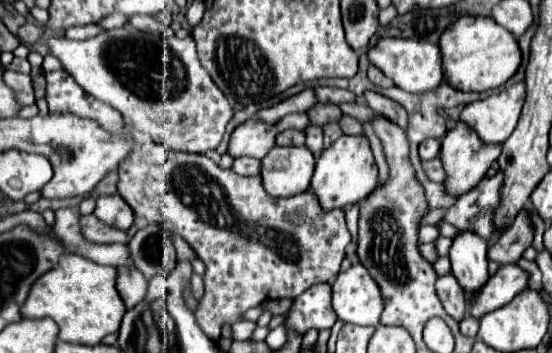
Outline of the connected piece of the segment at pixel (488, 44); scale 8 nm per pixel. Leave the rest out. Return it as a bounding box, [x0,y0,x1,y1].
[442,16,522,92]

